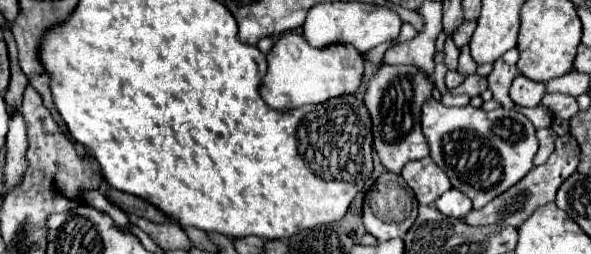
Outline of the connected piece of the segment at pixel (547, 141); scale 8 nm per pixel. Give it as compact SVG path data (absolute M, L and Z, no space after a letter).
M543 128L543 130L537 130L537 138L539 138L539 152L535 156L535 166L543 164L551 156L553 142L555 142L557 134L551 128Z

